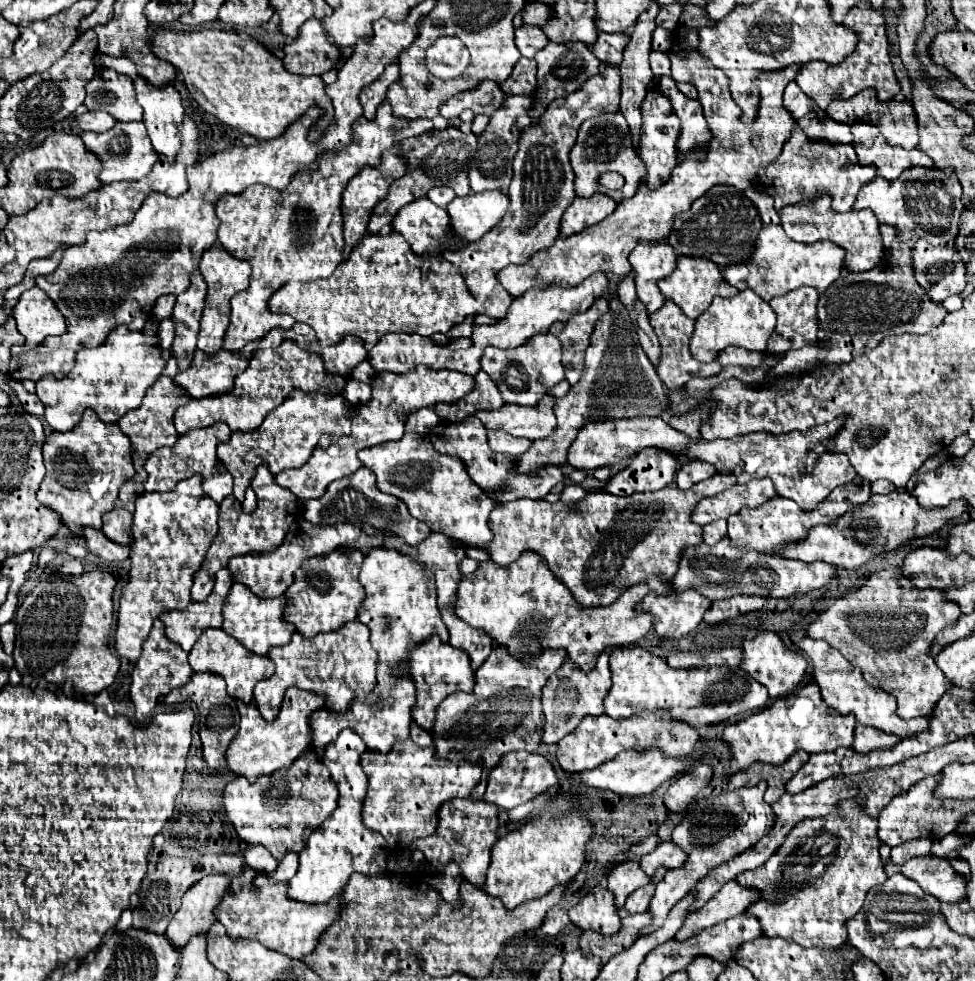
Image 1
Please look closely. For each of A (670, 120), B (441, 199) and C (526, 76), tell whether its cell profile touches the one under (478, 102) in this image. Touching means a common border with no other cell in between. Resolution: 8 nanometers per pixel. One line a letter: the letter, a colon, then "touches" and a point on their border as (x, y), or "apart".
A: apart
B: apart
C: touches (501, 89)

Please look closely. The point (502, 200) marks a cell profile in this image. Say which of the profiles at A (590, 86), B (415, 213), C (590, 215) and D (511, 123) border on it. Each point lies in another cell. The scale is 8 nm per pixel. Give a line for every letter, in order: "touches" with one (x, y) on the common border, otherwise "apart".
A: touches (498, 222)
B: touches (449, 221)
C: apart
D: touches (489, 189)

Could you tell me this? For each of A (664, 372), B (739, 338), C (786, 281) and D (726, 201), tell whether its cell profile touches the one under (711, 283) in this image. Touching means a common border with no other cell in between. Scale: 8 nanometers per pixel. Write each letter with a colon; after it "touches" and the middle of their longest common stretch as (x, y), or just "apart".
A: touches (680, 309)
B: touches (713, 299)
C: touches (727, 280)
D: touches (701, 257)

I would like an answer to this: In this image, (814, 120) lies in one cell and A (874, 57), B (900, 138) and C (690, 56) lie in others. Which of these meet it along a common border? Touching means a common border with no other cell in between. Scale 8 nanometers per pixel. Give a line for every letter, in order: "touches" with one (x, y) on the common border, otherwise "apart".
A: touches (808, 96)
B: touches (835, 119)
C: touches (785, 107)

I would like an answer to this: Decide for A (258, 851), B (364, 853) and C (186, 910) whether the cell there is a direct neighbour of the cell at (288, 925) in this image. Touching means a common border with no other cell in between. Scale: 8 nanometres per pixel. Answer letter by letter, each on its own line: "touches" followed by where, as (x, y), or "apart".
A: touches (256, 870)
B: touches (303, 901)
C: touches (220, 900)

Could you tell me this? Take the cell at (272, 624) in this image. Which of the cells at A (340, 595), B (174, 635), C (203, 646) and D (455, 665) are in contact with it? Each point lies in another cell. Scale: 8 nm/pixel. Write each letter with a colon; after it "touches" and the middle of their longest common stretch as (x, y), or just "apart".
A: touches (284, 614)
B: touches (222, 612)
C: touches (241, 643)
D: apart

